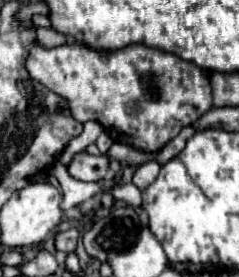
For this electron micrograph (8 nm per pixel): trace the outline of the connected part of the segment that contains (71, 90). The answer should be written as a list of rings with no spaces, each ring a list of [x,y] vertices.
[[[34,40],[26,56],[26,70],[32,80],[38,80],[68,104],[74,120],[96,120],[110,132],[114,142],[142,152],[158,152],[176,138],[182,128],[212,108],[208,72],[194,62],[184,62],[174,54],[142,44],[116,52],[98,52],[80,42],[44,48]]]

